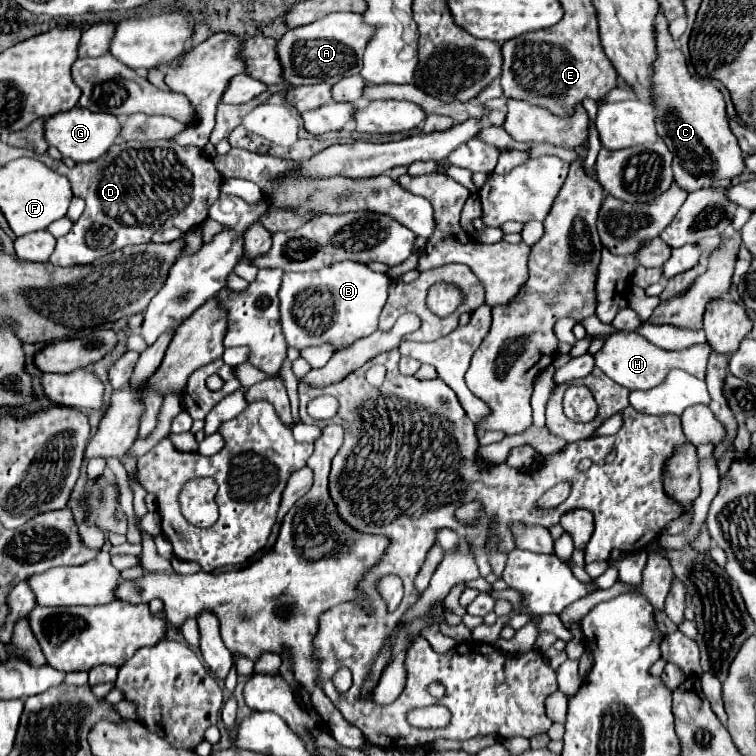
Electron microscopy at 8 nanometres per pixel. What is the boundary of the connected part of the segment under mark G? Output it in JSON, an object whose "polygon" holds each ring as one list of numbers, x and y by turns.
{"polygon":[[74,107,70,111,62,111,60,115,52,115,46,119,46,141,56,147,64,157,74,159,76,163,96,161,104,155,120,135,120,121,108,113,92,113,84,107]]}

